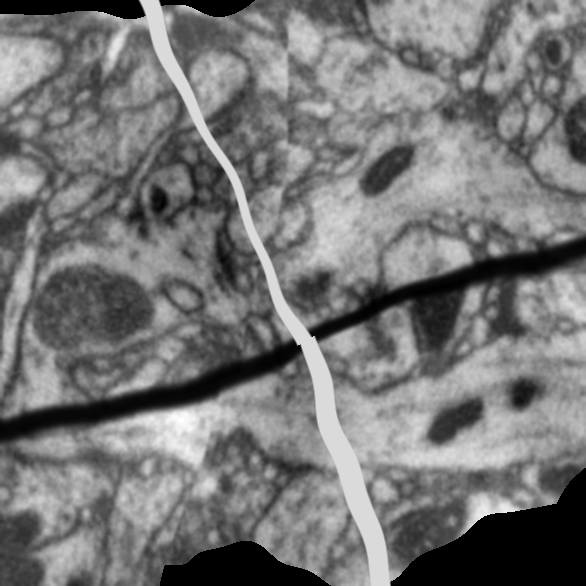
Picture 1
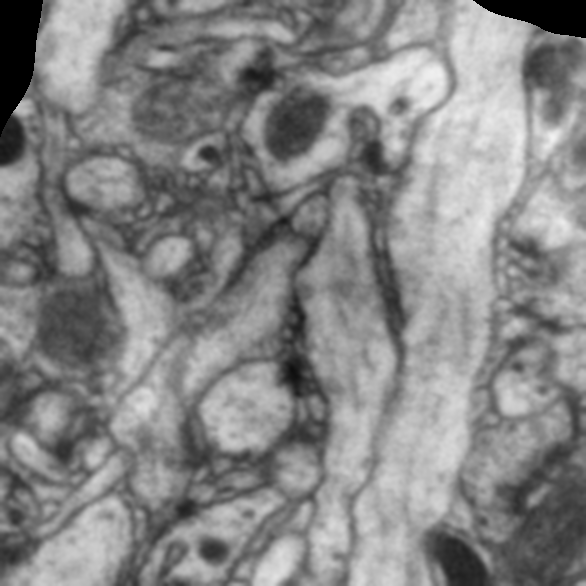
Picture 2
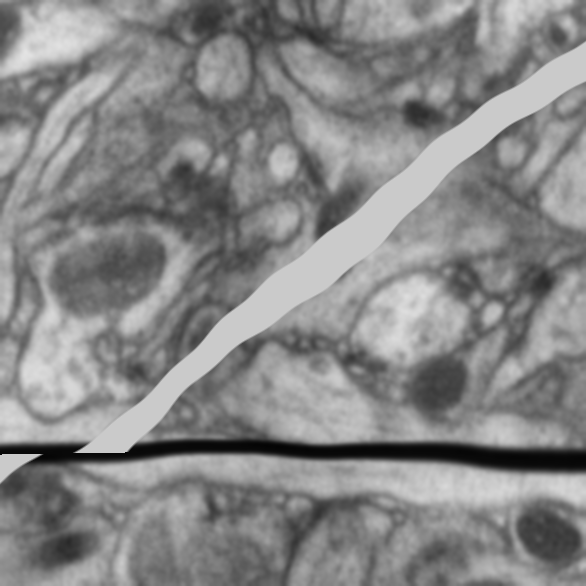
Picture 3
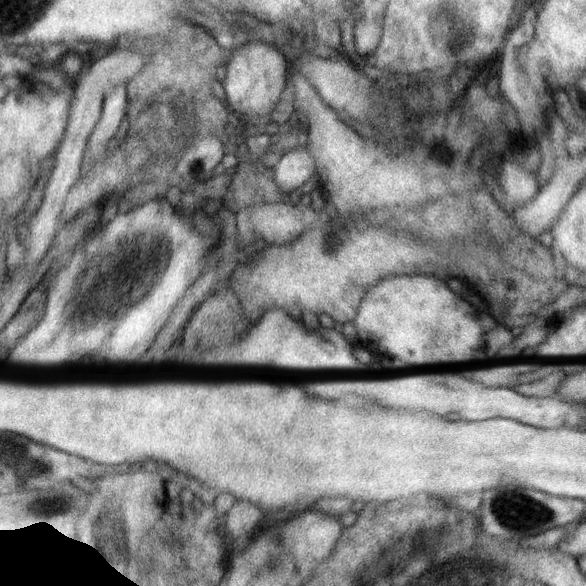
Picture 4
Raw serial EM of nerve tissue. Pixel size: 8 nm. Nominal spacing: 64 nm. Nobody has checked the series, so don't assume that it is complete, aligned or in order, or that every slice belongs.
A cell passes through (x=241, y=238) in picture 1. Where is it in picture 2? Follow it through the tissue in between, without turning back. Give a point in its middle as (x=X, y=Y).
(x=168, y=256)

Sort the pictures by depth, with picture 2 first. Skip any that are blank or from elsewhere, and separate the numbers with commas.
2, 4, 3, 1

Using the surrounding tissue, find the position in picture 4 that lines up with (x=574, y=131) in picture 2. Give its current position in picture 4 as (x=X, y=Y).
(x=54, y=489)

